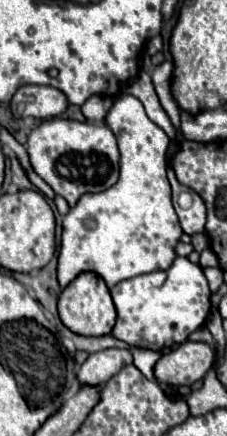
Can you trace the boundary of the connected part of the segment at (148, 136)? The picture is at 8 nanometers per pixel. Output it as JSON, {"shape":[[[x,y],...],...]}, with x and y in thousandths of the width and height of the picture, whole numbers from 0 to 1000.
{"shape":[[[537,218],[502,232],[467,264],[467,287],[520,319],[529,342],[529,411],[485,433],[441,443],[370,443],[326,475],[282,493],[273,553],[256,585],[256,649],[282,663],[352,626],[423,626],[476,658],[670,622],[731,622],[775,594],[775,557],[793,553],[802,521],[758,470],[758,433],[731,406],[731,346],[749,333],[740,310],[652,273],[634,241],[590,218]]]}

